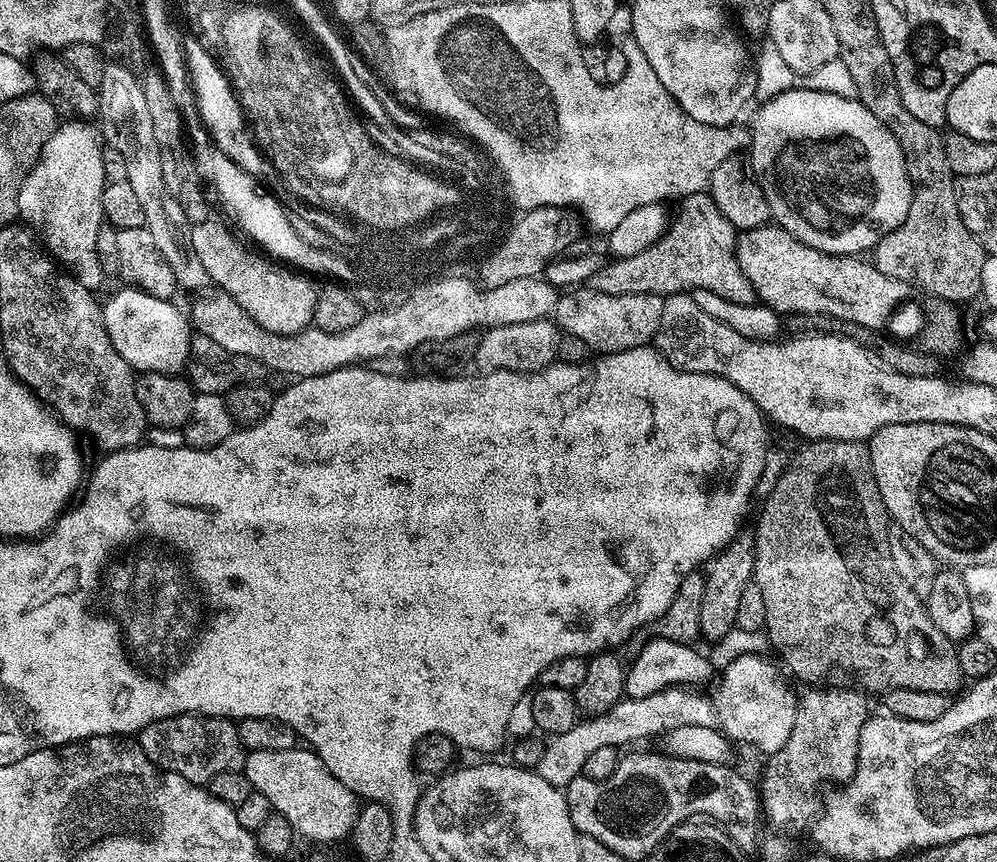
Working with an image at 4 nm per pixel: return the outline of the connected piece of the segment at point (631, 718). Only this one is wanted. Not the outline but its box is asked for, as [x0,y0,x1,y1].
[536,652,799,778]

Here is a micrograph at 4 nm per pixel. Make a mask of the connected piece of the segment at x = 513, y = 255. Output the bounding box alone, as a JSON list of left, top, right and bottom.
[480,208,570,289]

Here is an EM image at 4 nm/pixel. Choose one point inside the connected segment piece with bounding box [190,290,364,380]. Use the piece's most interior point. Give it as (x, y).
(303, 355)

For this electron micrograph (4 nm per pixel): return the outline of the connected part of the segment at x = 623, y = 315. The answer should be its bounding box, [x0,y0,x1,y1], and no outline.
[568,294,665,353]

